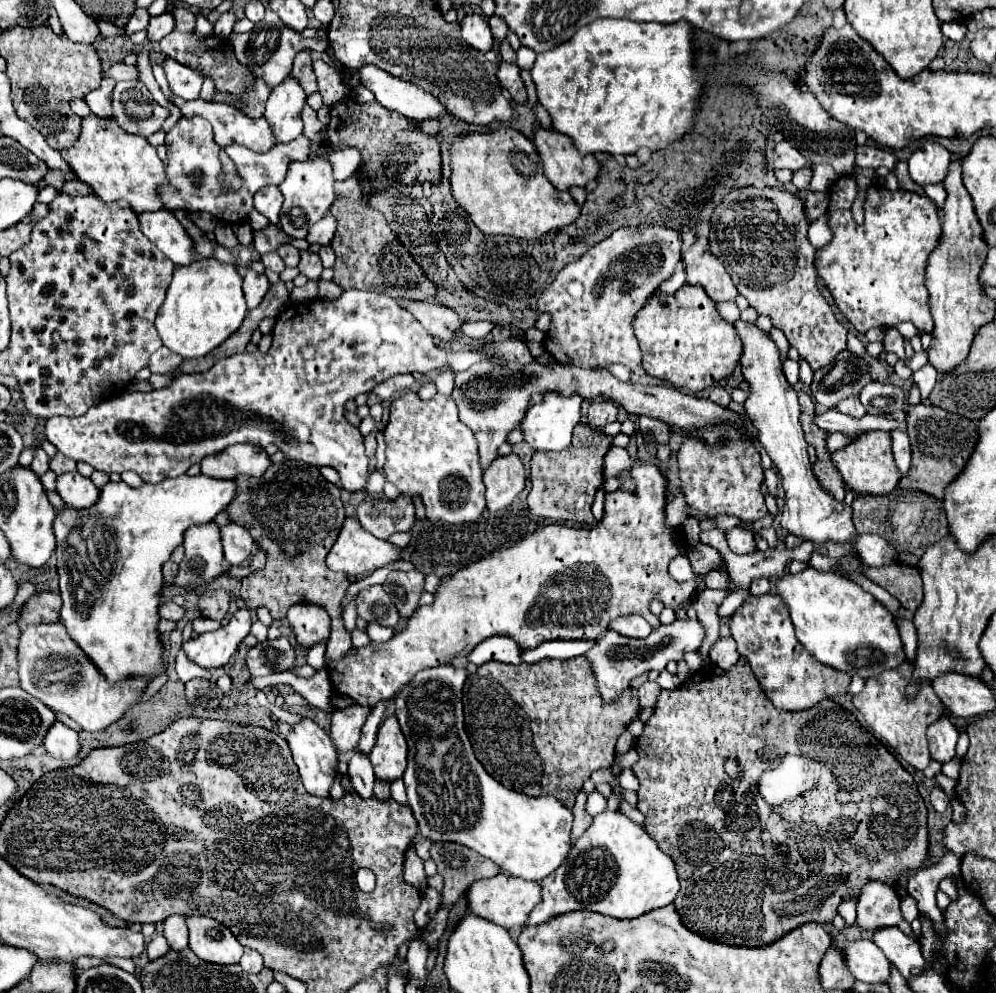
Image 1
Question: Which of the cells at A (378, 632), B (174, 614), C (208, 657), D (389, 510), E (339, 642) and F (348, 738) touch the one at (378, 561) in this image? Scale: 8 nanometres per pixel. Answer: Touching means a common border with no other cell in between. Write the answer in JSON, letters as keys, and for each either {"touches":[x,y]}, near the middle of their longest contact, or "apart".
{"A":"apart","B":"apart","C":"apart","D":{"touches":[369,531]},"E":{"touches":[329,552]},"F":"apart"}

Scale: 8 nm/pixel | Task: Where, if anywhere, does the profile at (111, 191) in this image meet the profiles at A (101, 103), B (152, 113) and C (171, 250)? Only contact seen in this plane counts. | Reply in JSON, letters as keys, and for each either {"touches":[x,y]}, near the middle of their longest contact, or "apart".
{"A":{"touches":[99,116]},"B":{"touches":[126,129]},"C":{"touches":[150,211]}}

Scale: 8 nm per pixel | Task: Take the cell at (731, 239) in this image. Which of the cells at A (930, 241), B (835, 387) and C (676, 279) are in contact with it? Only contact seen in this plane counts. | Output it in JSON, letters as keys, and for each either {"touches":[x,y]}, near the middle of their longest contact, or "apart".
{"A":{"touches":[815,266]},"B":{"touches":[831,360]},"C":"apart"}

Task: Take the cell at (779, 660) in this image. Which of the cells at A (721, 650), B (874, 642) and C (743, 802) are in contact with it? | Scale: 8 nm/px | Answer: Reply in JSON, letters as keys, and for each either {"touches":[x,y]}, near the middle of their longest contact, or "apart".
{"A":{"touches":[735,645]},"B":{"touches":[802,645]},"C":{"touches":[770,699]}}

